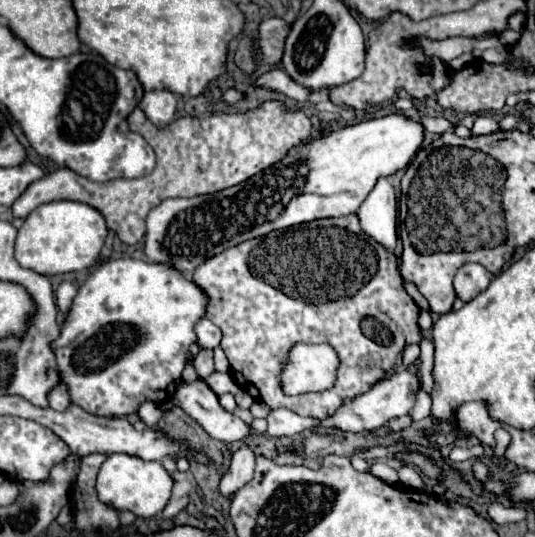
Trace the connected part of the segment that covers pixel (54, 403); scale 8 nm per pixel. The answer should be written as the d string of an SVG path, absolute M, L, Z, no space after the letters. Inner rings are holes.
M58 384L50 396L48 396L50 408L54 408L56 412L64 412L70 406L70 396L68 396L68 388L64 384Z

